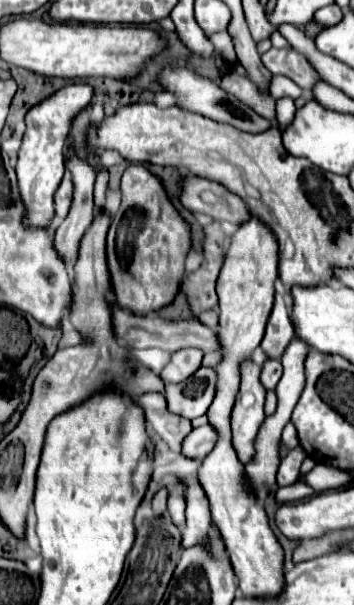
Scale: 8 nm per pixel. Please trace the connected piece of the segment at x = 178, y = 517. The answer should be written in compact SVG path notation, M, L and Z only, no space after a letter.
M171 492L169 502L167 502L167 508L169 508L171 520L181 528L181 526L185 524L185 502L183 502L183 498L179 498L179 496L175 496L175 494Z

